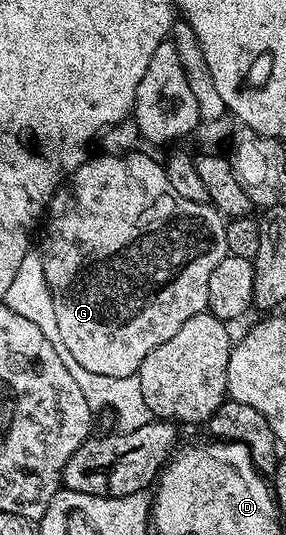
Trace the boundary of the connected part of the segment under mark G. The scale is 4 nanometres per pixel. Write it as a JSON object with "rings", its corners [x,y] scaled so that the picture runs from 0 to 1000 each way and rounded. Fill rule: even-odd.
{"rings":[[[503,280],[441,282],[416,290],[353,288],[329,288],[301,297],[189,361],[164,389],[164,407],[154,411],[157,449],[136,456],[136,467],[150,488],[150,512],[164,518],[164,533],[178,540],[178,563],[192,563],[192,594],[206,600],[206,622],[248,667],[262,667],[262,675],[276,675],[276,682],[290,682],[290,690],[315,697],[346,697],[360,705],[465,708],[500,682],[500,667],[514,667],[528,652],[556,652],[570,637],[598,637],[598,630],[626,622],[647,602],[668,600],[668,593],[706,587],[727,576],[724,525],[738,525],[752,495],[766,495],[766,488],[780,488],[780,480],[801,475],[787,441],[790,411],[741,379],[654,376],[654,368],[612,361],[598,338],[584,338],[573,310],[552,299],[545,305],[528,292],[507,290]]]}

